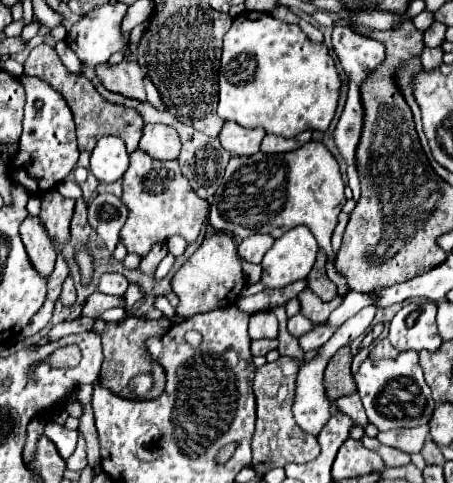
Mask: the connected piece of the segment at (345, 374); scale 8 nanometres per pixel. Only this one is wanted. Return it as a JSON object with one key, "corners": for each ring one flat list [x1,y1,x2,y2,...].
{"corners":[[341,347,329,361,323,377,325,393,329,401,335,401,343,395,353,395,357,393,355,389,355,379,351,373,351,351,349,347]]}

